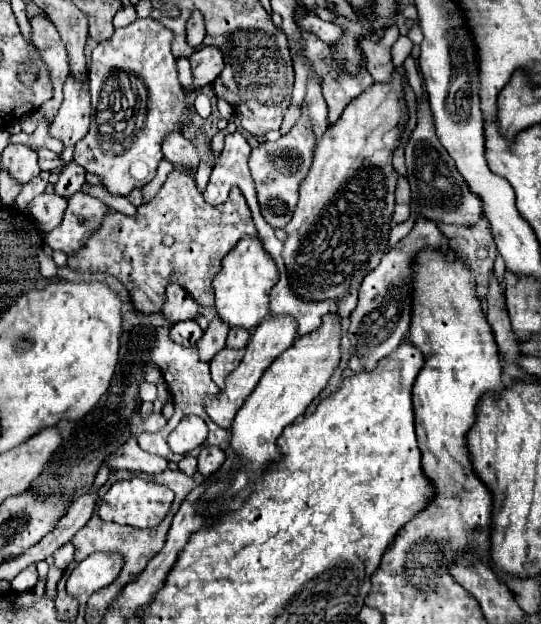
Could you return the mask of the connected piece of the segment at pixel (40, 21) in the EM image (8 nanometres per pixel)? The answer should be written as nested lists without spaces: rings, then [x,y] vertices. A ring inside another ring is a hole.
[[[36,16],[30,20],[32,26],[32,34],[30,40],[32,44],[40,50],[44,62],[50,66],[52,70],[52,86],[54,86],[54,98],[48,100],[46,104],[42,104],[38,110],[46,116],[48,122],[54,120],[60,104],[62,104],[62,84],[66,80],[66,76],[70,74],[70,66],[68,66],[68,54],[66,48],[62,44],[62,38],[58,36],[54,24],[50,24],[50,20],[46,20],[46,16]]]

